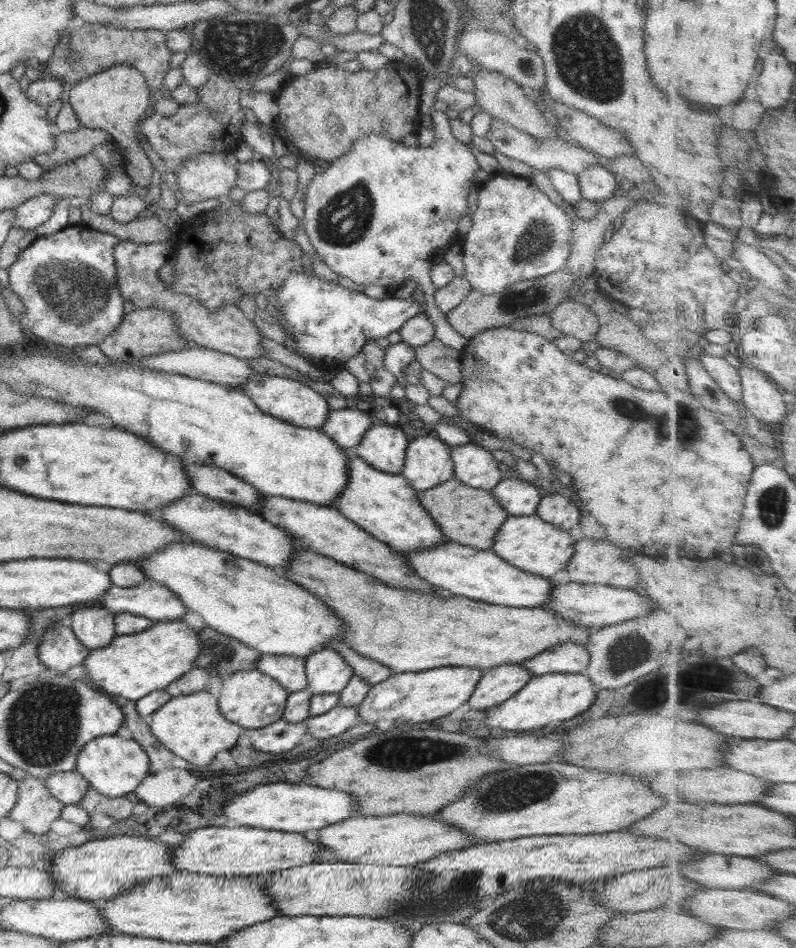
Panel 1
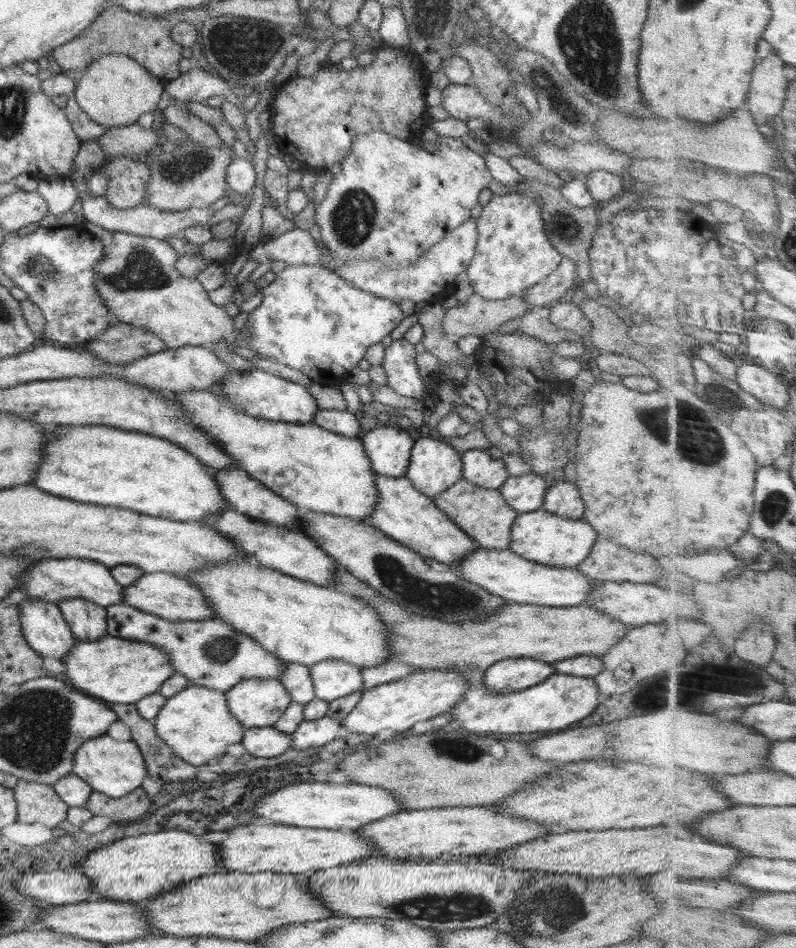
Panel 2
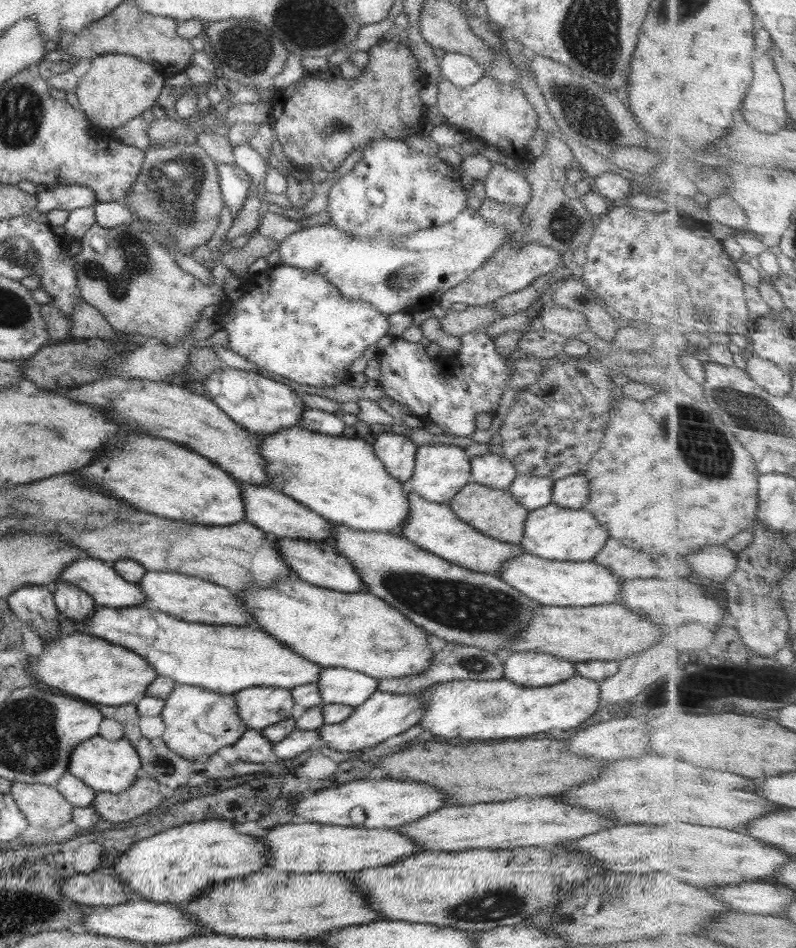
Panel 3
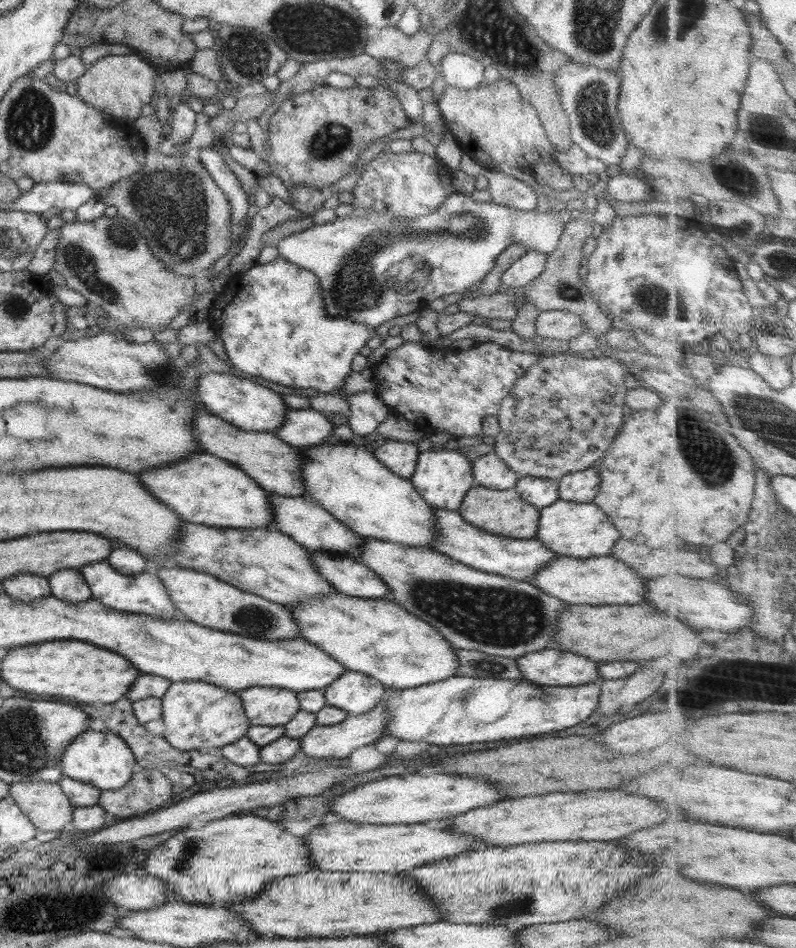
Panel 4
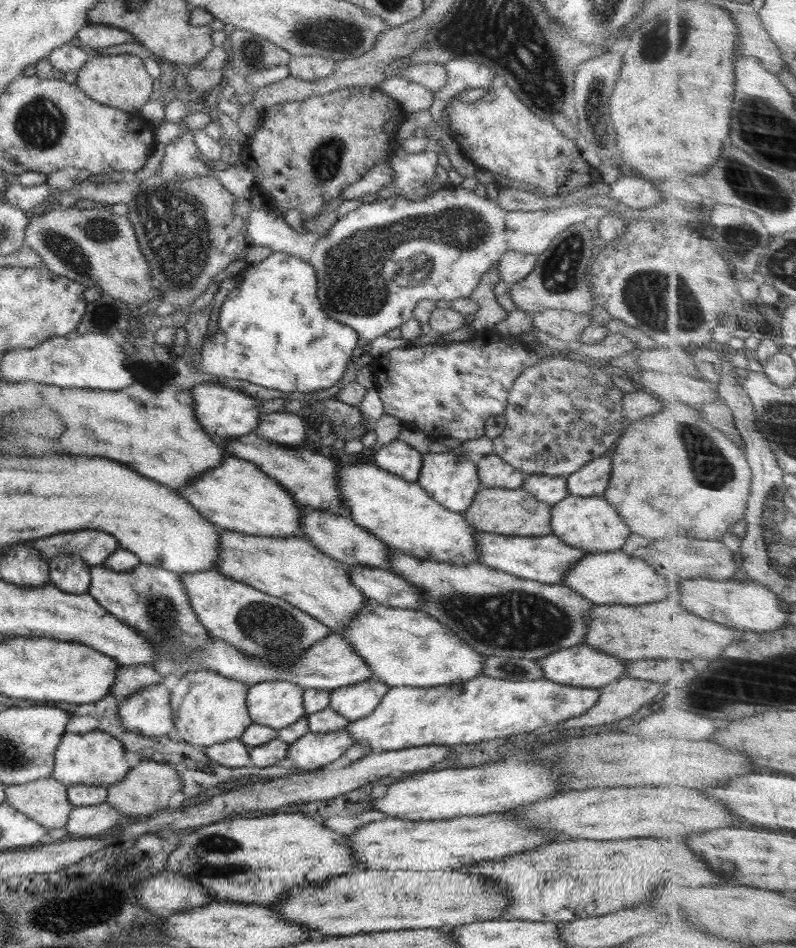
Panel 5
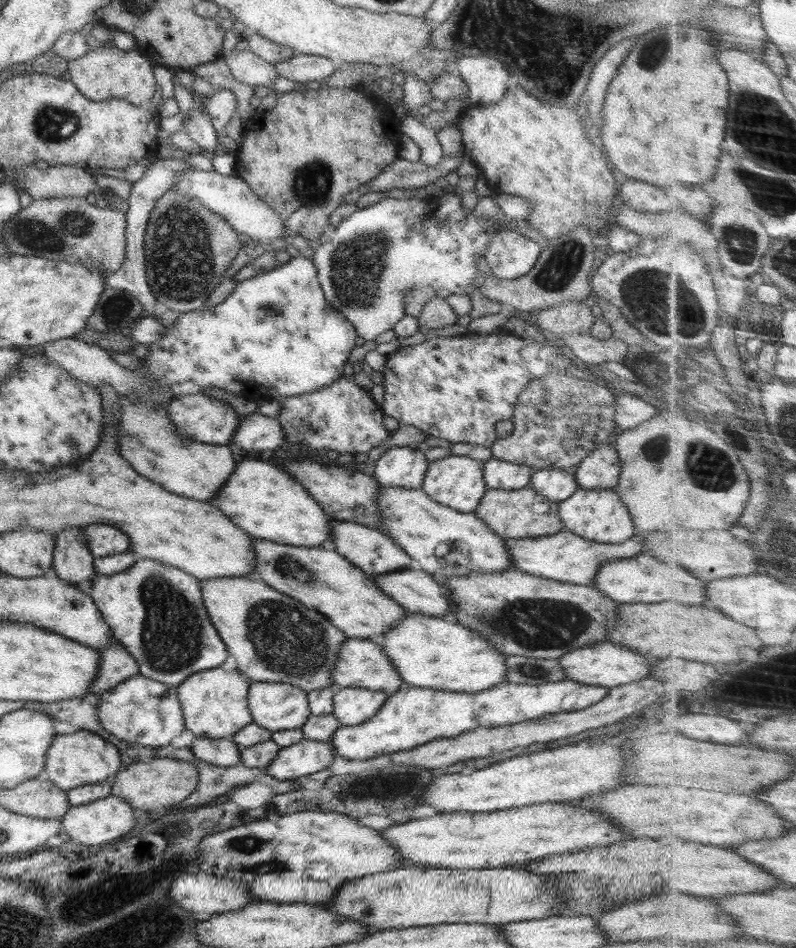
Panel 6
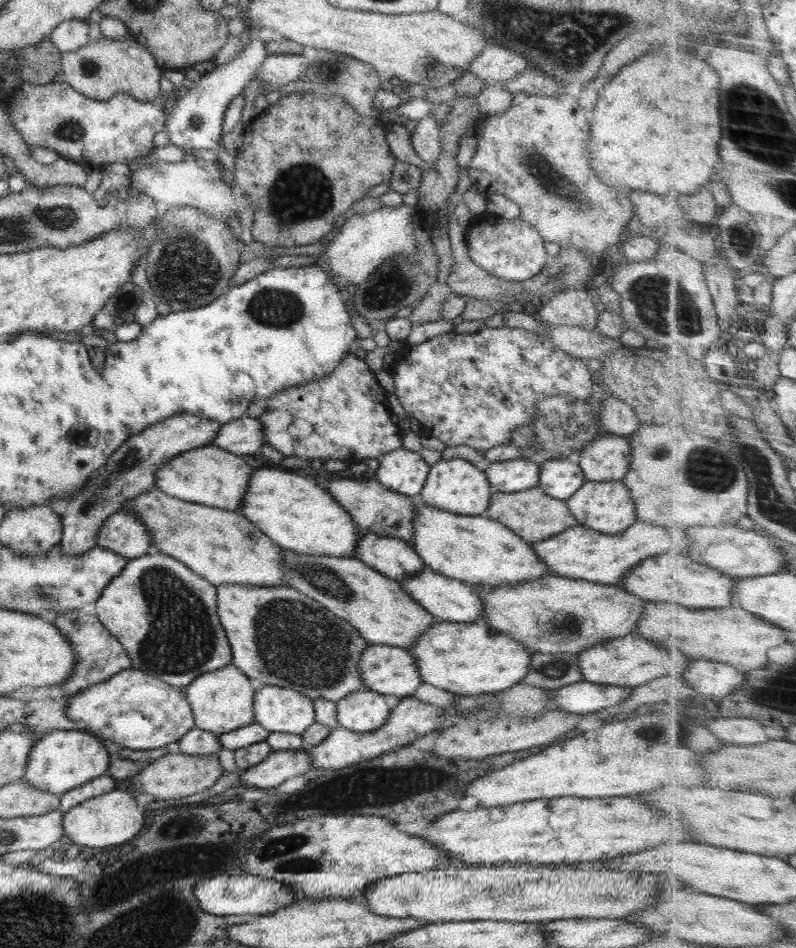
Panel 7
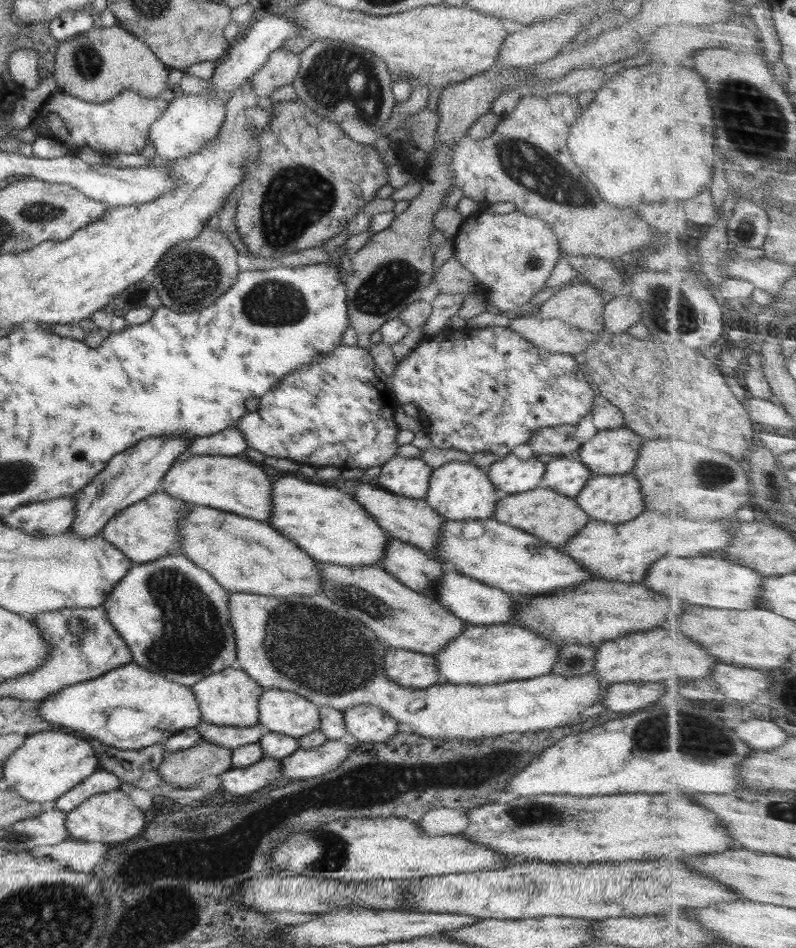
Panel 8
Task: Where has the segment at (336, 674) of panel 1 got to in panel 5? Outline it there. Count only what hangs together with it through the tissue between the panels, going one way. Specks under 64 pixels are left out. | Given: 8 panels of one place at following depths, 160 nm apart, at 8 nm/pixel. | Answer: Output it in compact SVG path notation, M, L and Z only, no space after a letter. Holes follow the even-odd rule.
M375 677L331 690L329 707L349 722L369 716L390 687Z

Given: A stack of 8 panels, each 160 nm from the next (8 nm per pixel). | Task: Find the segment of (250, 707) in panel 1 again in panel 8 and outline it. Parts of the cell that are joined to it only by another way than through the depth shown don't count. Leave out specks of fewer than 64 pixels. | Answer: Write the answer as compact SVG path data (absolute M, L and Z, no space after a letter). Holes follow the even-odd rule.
M264 689L258 711L265 731L299 739L320 730L320 707L292 691Z

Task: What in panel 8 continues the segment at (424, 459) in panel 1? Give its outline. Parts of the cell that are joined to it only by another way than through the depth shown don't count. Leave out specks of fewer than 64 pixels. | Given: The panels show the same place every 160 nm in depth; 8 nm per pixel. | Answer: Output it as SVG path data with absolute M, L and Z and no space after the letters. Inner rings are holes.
M450 461L433 469L424 499L445 520L486 520L494 519L500 495L482 469L471 462Z

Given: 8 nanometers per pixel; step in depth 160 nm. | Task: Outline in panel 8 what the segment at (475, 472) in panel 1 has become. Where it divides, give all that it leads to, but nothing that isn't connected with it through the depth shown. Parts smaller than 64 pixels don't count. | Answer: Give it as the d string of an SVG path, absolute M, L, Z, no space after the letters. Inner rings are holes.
M513 454L505 455L490 465L487 477L501 494L516 495L542 486L545 460L533 456L520 459Z

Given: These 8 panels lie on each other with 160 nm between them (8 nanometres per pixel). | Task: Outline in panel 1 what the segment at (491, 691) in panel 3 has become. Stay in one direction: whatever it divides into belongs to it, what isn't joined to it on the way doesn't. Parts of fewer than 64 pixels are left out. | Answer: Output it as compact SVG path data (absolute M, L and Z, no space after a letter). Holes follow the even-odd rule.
M546 673L532 677L524 688L514 696L506 699L502 704L492 708L485 708L486 724L490 728L502 730L534 730L548 726L556 720L570 720L578 716L596 700L597 691L595 684L582 673Z

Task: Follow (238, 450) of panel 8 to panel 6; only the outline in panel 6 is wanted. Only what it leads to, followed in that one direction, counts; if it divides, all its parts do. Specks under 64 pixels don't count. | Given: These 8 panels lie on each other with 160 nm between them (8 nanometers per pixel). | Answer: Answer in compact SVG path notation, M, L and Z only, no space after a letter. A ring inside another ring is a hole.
M258 412L239 415L239 429L230 440L230 444L246 451L274 451L284 443L280 421Z

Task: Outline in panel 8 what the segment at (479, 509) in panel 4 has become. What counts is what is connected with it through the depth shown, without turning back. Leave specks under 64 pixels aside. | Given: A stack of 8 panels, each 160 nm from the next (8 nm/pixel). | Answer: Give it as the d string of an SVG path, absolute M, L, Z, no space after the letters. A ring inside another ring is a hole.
M544 486L516 495L501 494L495 511L494 519L498 522L529 532L556 547L565 545L571 536L591 520L574 498L558 494Z

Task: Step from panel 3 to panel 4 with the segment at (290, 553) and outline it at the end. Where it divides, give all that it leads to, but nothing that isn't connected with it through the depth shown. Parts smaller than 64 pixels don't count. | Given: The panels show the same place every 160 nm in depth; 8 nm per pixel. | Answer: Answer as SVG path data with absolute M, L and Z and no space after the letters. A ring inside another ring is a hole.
M314 552L311 554L317 572L338 593L365 599L390 599L389 586L358 559Z

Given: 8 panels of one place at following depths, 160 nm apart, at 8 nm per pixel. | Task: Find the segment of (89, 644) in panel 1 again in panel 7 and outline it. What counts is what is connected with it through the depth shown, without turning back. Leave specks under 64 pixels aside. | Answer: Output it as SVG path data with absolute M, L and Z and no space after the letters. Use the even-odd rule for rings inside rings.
M178 413L166 417L162 422L146 427L138 434L129 436L128 440L110 455L103 468L88 480L84 489L77 496L70 499L50 499L50 506L62 516L63 533L59 542L62 552L65 554L80 553L94 548L97 545L97 536L104 520L122 510L123 504L128 499L136 495L142 495L143 492L148 492L151 488L156 487L155 474L162 464L168 462L174 455L180 455L181 452L210 445L218 434L220 427L219 422L194 416L190 413Z

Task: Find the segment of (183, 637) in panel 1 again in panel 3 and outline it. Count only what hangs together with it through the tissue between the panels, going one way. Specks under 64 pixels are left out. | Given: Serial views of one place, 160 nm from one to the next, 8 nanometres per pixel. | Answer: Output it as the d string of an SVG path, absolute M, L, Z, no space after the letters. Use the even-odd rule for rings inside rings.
M61 633L51 642L44 642L40 656L32 657L27 671L38 682L50 688L58 688L70 696L82 698L82 701L107 711L122 706L145 694L157 672L142 656L127 648L119 647L96 635L84 633Z

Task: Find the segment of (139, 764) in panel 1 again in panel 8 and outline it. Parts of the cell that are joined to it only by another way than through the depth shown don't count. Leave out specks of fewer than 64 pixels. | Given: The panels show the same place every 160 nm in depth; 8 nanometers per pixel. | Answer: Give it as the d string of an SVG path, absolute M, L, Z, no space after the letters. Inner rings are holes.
M51 730L28 735L24 745L2 761L2 779L6 780L8 789L14 791L18 796L30 802L50 802L58 800L65 792L72 790L74 786L82 783L82 780L100 769L98 756L95 755L90 743L82 738L76 738L65 730Z

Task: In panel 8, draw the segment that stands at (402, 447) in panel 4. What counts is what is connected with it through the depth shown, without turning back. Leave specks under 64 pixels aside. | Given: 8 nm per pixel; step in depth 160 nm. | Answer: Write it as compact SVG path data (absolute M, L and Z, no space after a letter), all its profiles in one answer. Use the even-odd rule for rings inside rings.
M394 455L381 466L381 473L375 481L395 495L424 499L432 471L433 468L421 458Z

